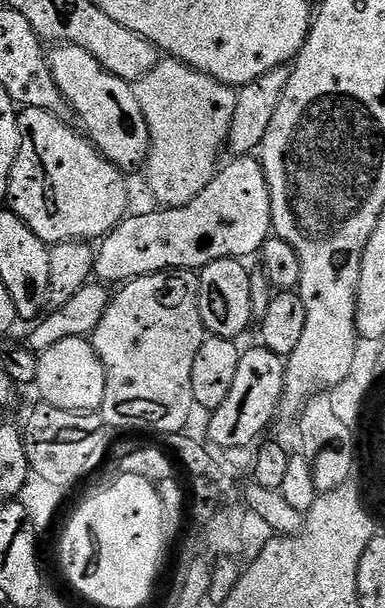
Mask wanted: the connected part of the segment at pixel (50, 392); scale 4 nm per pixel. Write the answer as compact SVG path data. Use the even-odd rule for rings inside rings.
M88 338L58 340L54 348L46 348L35 361L36 386L44 397L43 405L79 414L99 411L106 396L106 368Z

